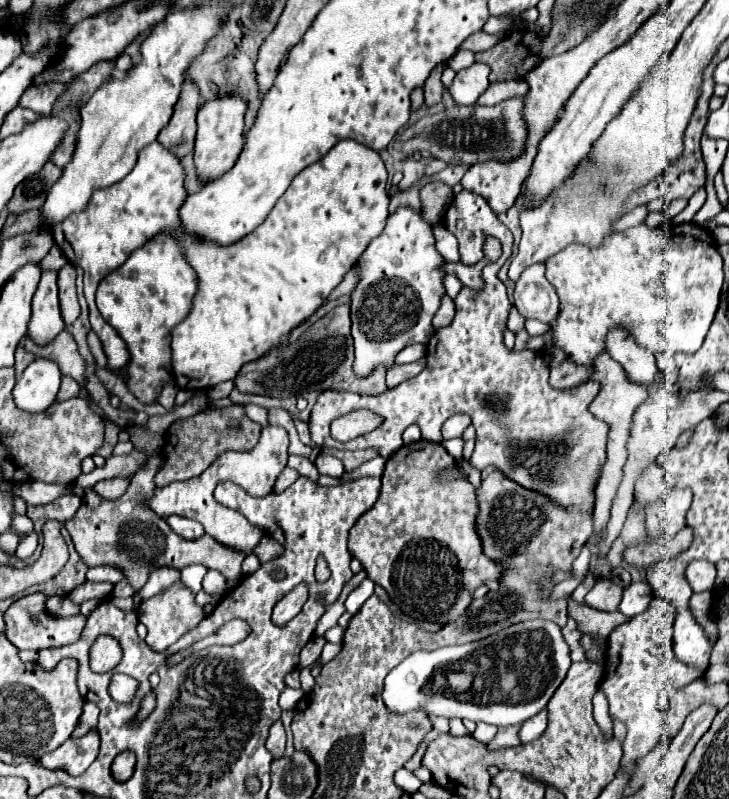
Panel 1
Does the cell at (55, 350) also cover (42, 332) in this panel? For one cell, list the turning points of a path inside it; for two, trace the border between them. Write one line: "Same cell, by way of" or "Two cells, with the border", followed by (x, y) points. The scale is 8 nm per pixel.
Two cells, with the border (27, 337), (35, 340), (36, 344), (44, 345), (49, 341), (55, 340), (60, 332), (65, 331)

